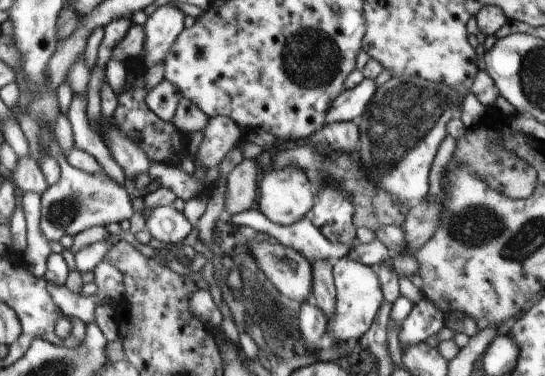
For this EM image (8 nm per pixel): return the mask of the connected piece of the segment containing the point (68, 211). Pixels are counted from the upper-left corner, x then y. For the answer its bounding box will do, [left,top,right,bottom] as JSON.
[40,159,133,243]

